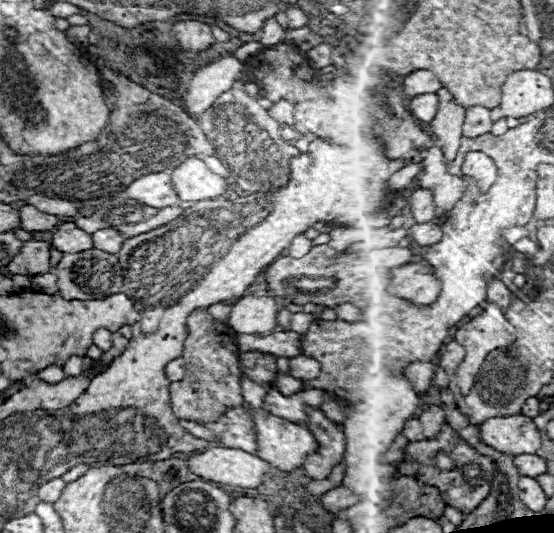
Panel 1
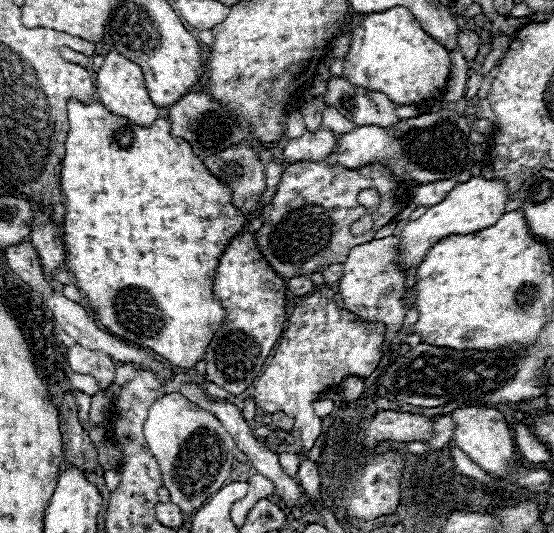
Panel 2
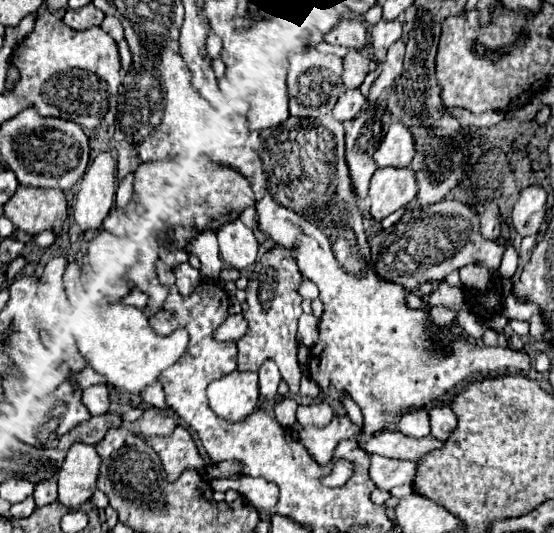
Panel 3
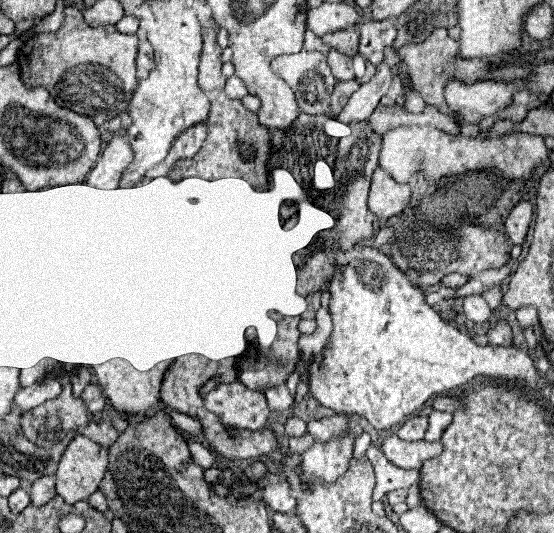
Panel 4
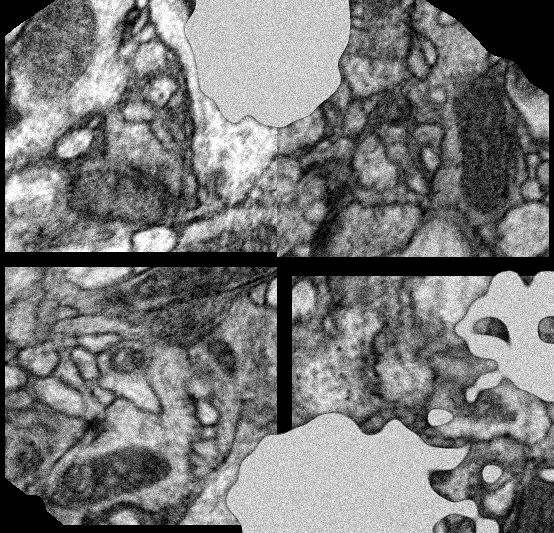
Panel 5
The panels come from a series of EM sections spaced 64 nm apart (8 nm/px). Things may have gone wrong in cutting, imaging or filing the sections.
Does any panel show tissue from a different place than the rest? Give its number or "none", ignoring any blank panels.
2

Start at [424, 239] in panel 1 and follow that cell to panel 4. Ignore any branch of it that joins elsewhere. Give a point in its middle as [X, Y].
[296, 427]

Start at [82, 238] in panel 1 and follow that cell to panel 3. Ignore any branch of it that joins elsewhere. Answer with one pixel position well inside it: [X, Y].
[356, 70]

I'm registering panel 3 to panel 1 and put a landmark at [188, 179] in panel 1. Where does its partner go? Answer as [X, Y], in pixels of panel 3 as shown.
[392, 184]

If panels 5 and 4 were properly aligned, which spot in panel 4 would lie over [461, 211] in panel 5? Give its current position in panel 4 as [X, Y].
[144, 436]

